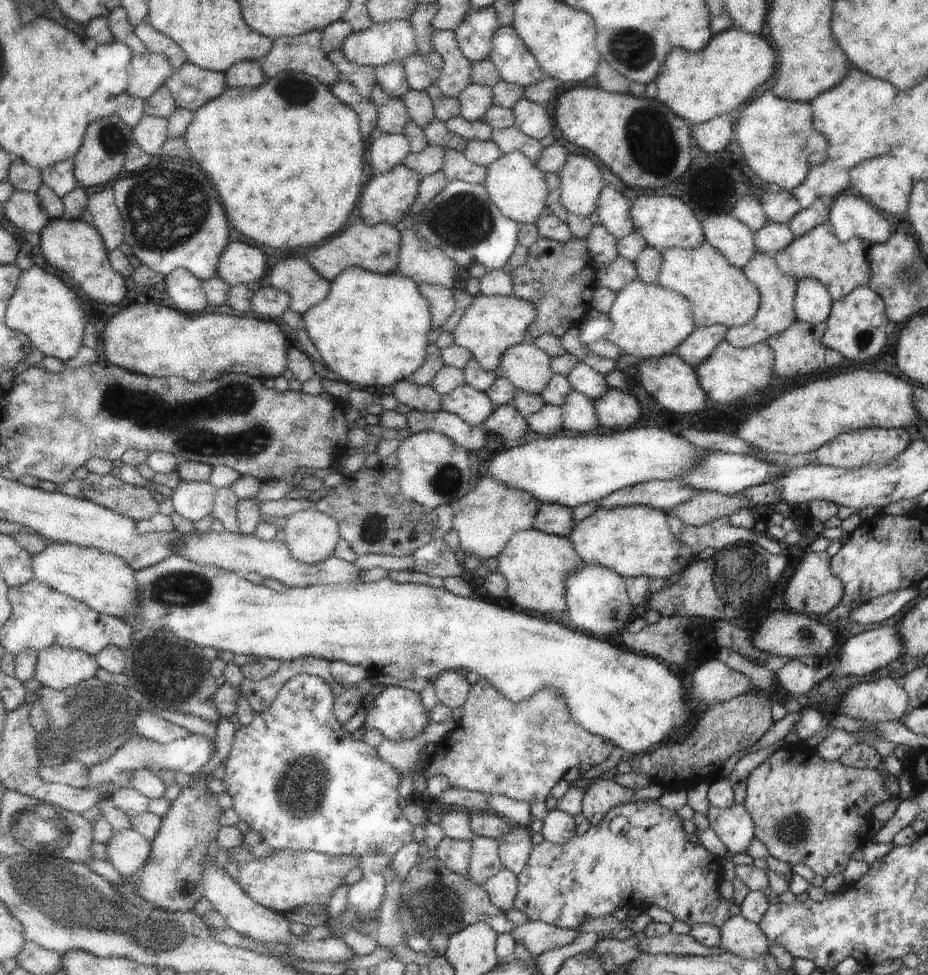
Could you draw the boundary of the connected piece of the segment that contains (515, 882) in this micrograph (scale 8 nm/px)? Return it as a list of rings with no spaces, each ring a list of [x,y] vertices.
[[[502,868],[483,887],[488,893],[489,901],[501,911],[508,912],[515,908],[514,899],[518,894],[519,880],[513,872]]]

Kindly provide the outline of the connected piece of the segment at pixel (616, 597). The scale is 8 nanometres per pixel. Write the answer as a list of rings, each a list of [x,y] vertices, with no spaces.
[[[582,563],[566,580],[567,615],[578,630],[599,638],[616,638],[628,626],[632,604],[620,573],[605,566]]]

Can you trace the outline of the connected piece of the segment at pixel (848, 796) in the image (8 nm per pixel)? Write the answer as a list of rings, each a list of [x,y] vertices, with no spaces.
[[[790,746],[784,750],[780,750],[775,754],[772,754],[769,758],[765,759],[761,764],[756,766],[754,770],[750,772],[747,780],[747,791],[746,797],[743,805],[746,807],[746,810],[750,813],[753,820],[755,821],[755,837],[764,843],[769,854],[786,864],[806,864],[815,876],[822,875],[822,878],[828,878],[828,876],[834,876],[834,874],[842,874],[848,860],[850,860],[850,854],[860,848],[858,844],[868,844],[868,828],[872,824],[872,808],[876,804],[882,804],[882,802],[888,802],[894,796],[886,788],[884,784],[884,774],[882,774],[881,769],[859,769],[849,766],[844,766],[842,762],[838,759],[833,761],[827,761],[822,758],[819,758],[815,755],[815,747],[800,747],[799,746]]]

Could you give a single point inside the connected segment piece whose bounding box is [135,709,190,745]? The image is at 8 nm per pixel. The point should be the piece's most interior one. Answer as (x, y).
(148, 725)

